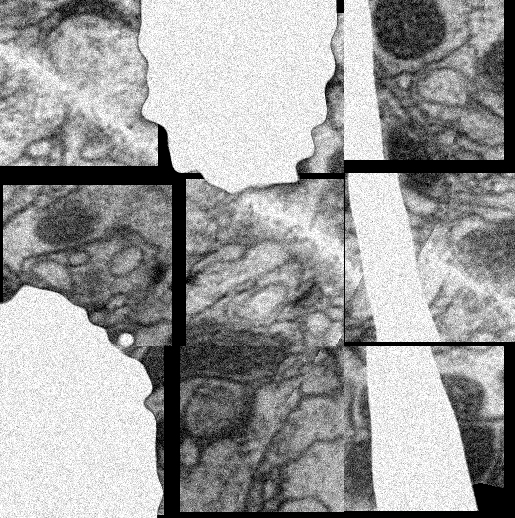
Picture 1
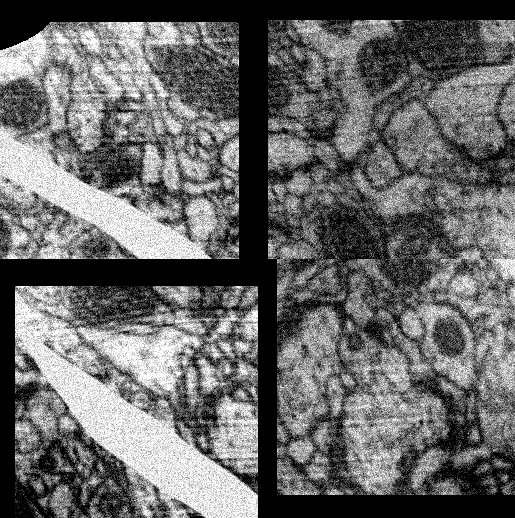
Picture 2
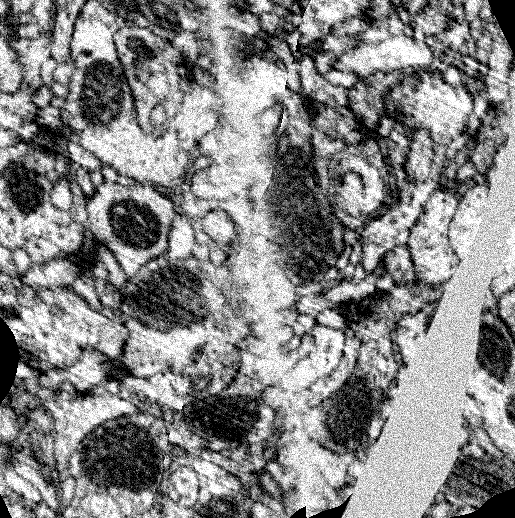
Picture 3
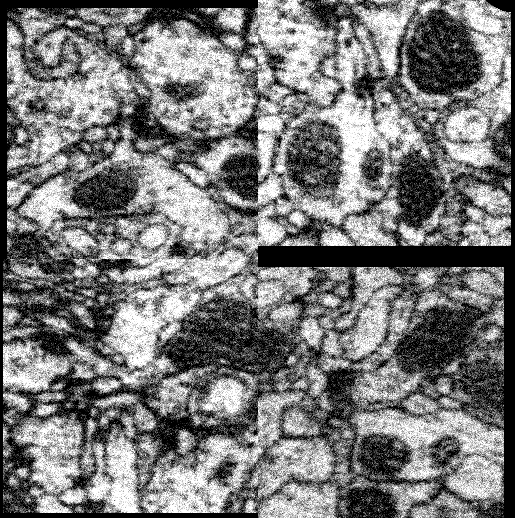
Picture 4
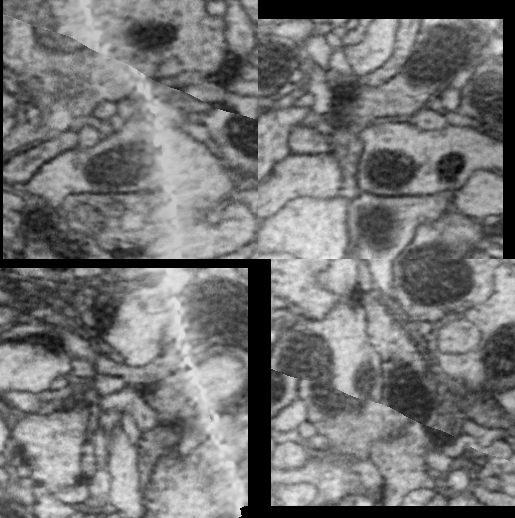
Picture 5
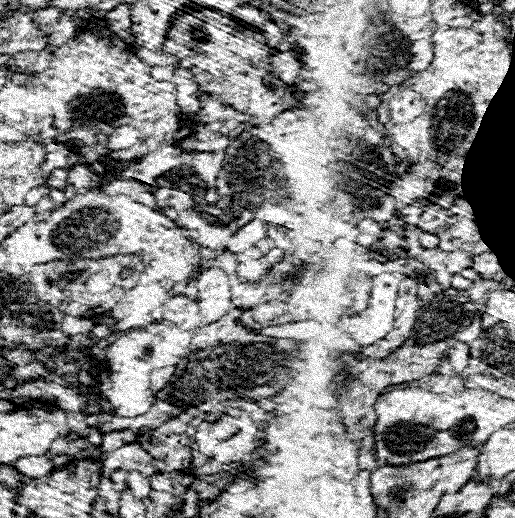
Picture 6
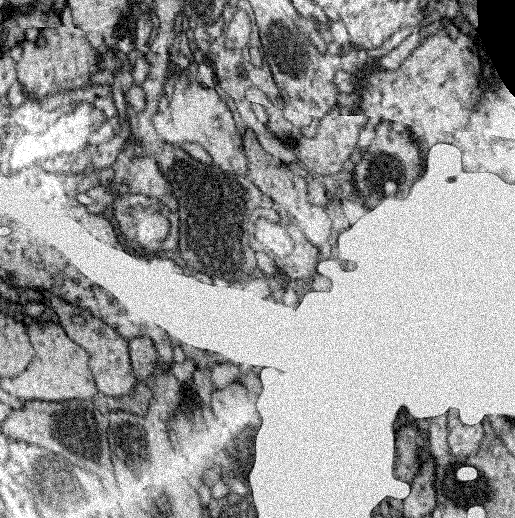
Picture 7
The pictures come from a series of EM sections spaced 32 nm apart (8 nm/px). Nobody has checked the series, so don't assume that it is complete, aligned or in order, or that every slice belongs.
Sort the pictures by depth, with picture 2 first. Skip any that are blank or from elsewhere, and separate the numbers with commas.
2, 1, 7, 4, 5, 3, 6

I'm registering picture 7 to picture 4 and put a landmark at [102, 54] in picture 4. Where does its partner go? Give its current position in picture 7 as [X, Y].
[425, 3]

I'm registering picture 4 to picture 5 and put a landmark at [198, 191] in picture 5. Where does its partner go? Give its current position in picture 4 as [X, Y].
[197, 234]

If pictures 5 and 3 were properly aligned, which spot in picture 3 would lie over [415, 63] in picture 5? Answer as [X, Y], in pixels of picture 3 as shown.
[350, 387]

